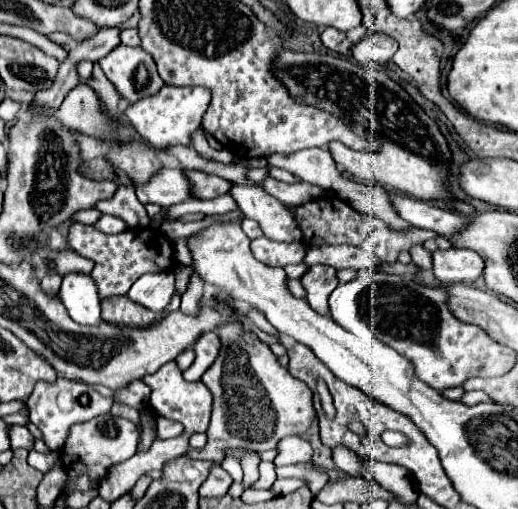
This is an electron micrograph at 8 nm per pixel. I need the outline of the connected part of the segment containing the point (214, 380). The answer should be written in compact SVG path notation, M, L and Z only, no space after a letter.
M228 323L218 327L218 335L222 339L222 355L202 375L202 381L208 385L208 389L214 395L210 429L206 431L208 443L204 445L204 449L188 449L188 453L184 455L190 459L210 459L220 463L226 447L246 447L246 449L264 449L264 451L276 449L282 437L302 435L310 429L312 421L316 421L316 411L312 407L312 391L308 389L308 385L294 379L284 367L280 367L276 355L270 351L268 345L264 343L248 345L240 339L240 333L242 333L240 323Z

